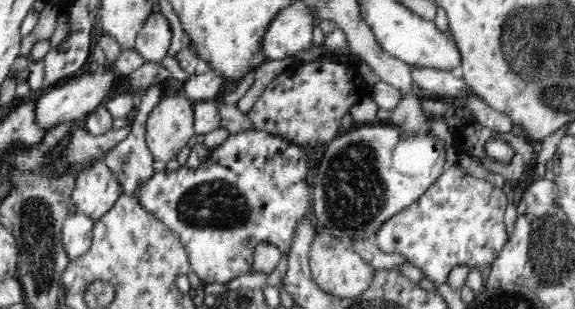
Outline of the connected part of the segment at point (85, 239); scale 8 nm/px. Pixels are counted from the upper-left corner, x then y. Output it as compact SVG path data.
M82 212L68 215L64 220L61 238L69 259L76 259L90 249L94 222Z

